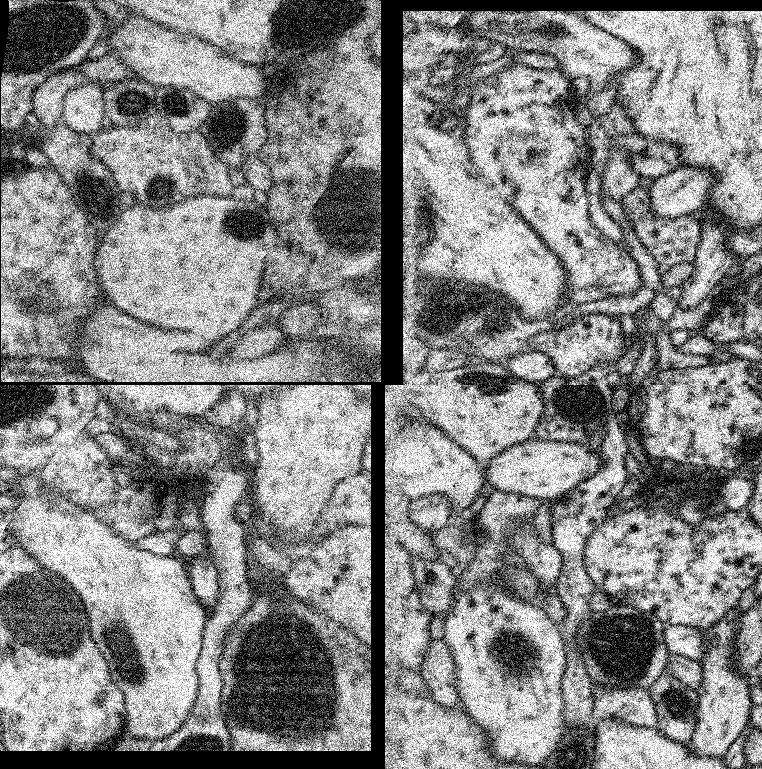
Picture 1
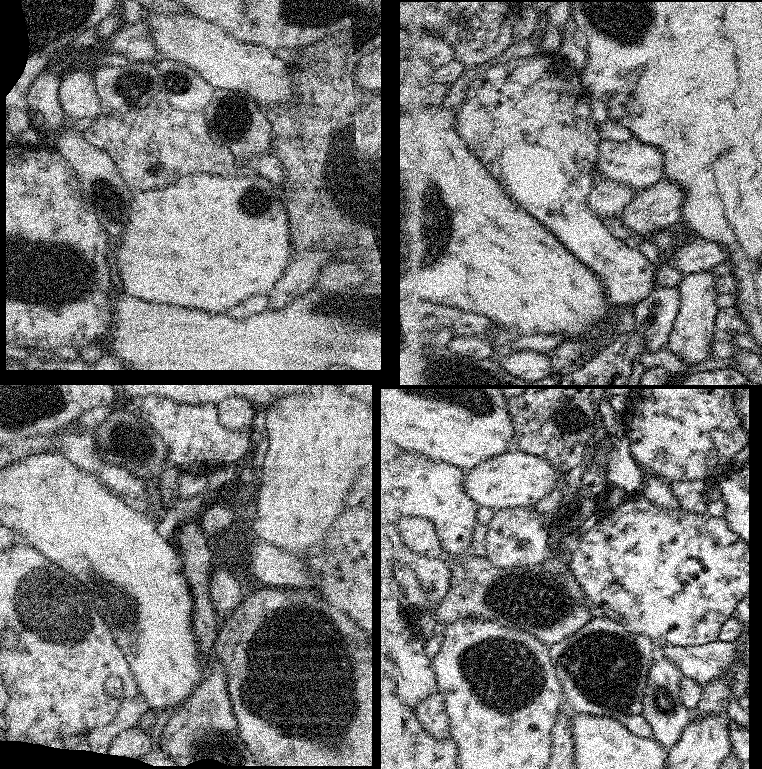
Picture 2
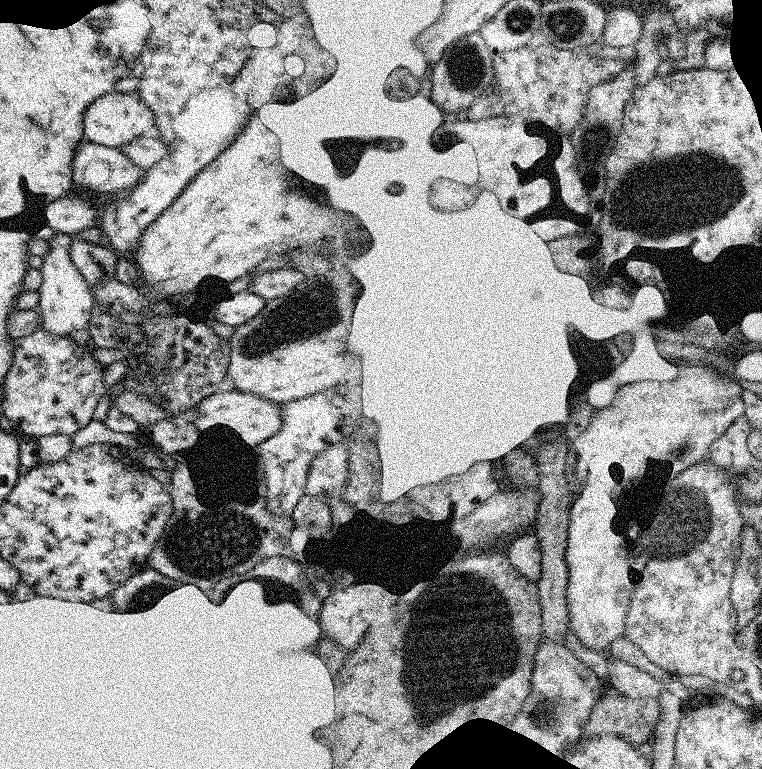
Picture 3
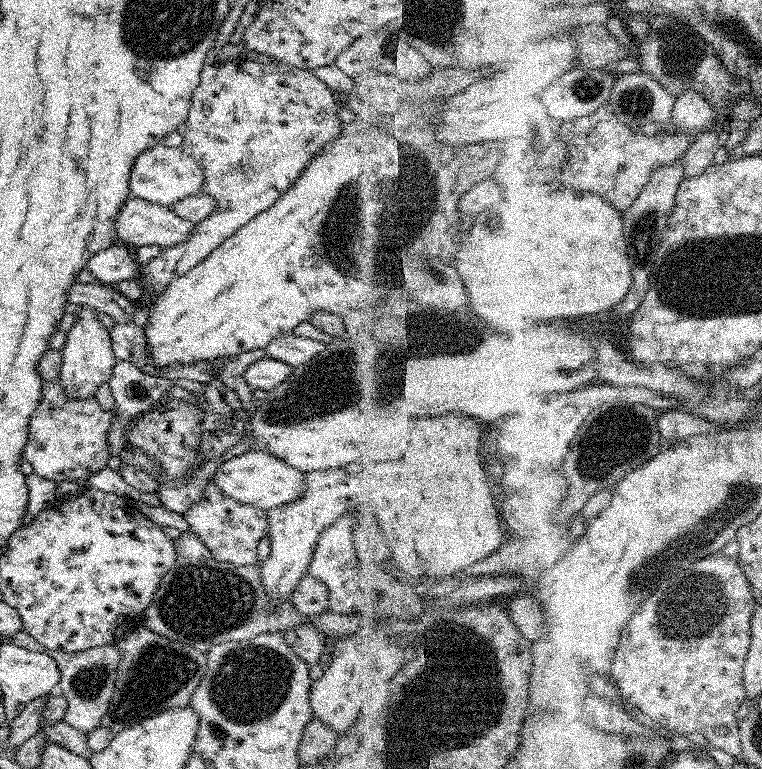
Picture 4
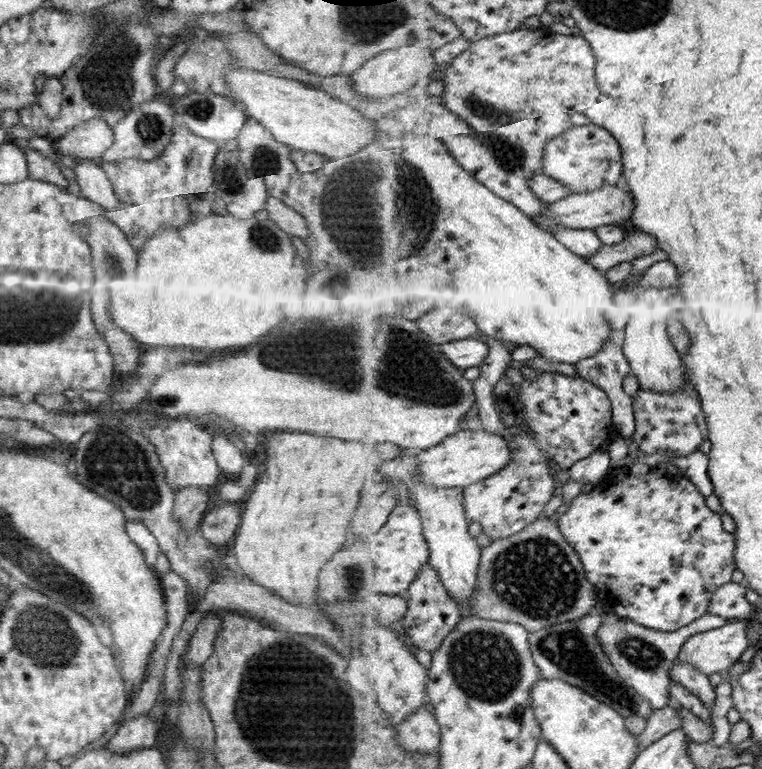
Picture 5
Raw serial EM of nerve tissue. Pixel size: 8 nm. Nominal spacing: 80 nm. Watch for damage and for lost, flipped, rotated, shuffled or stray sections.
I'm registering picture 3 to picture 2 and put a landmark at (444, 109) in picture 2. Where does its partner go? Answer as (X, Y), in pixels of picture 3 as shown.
(267, 18)

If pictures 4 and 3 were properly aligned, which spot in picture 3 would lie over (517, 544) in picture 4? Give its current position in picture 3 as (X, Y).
(512, 491)

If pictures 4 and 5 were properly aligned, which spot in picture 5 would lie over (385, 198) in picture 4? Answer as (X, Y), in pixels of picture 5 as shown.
(370, 177)

